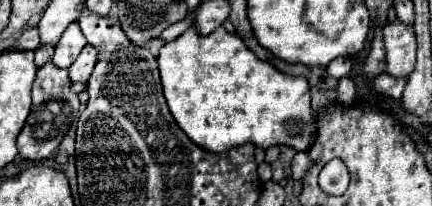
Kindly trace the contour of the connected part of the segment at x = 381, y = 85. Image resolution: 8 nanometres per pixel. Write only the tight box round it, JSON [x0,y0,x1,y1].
[372,72,408,100]

